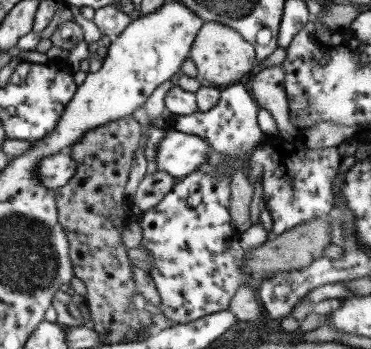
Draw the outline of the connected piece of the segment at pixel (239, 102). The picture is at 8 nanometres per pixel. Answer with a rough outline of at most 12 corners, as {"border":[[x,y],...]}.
{"border":[[243,84],[207,112],[174,115],[173,130],[242,160],[262,138],[260,106]]}

